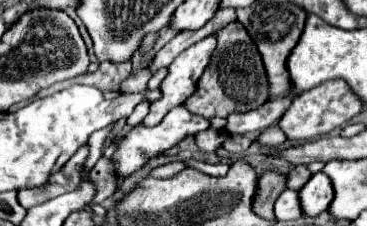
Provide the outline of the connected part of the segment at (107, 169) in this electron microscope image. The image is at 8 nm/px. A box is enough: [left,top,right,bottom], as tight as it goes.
[89,156,117,204]

